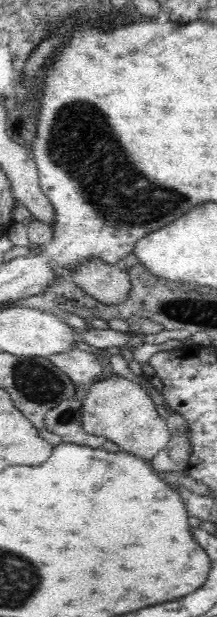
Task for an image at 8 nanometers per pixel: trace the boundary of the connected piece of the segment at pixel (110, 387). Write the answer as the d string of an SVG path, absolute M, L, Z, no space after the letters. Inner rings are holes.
M111 374L109 377L102 377L94 383L87 391L86 397L82 400L82 426L85 432L99 437L105 437L121 448L126 454L136 455L145 462L152 461L159 454L159 451L167 448L170 441L170 433L166 424L153 402L154 393L146 388L137 385L124 377Z

